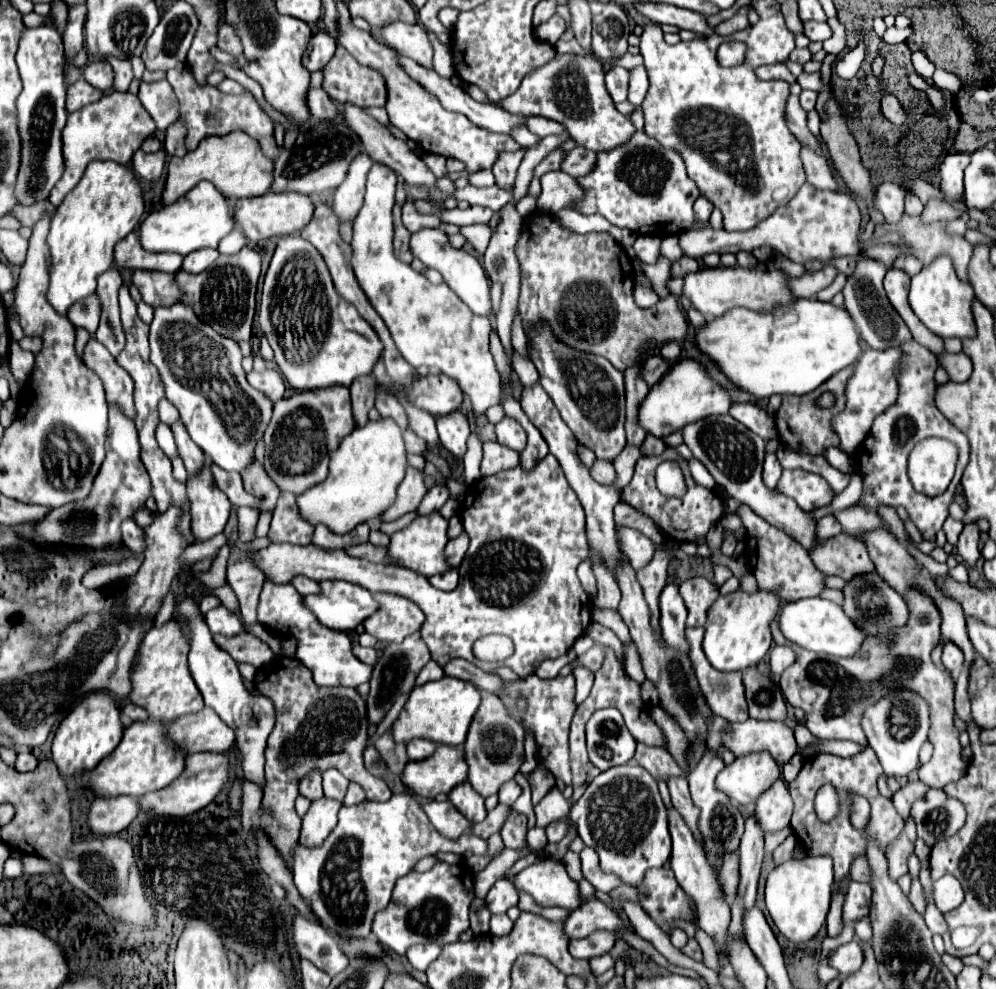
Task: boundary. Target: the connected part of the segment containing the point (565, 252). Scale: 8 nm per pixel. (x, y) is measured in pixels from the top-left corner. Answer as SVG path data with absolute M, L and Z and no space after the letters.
M536 210L524 220L516 256L522 268L520 316L524 324L534 324L540 318L548 320L560 340L564 340L572 348L608 358L620 372L638 360L638 350L646 340L654 338L658 344L664 344L670 340L680 342L688 336L688 320L684 318L674 296L662 298L662 302L654 304L652 308L638 308L634 304L634 268L626 252L614 242L610 234L572 234L562 230L550 214Z

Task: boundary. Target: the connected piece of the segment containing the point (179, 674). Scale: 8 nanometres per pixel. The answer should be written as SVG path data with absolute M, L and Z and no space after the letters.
M172 618L164 628L148 630L148 634L144 636L144 640L140 644L136 664L130 672L132 690L126 696L126 700L142 706L144 710L148 710L150 716L154 716L158 720L166 720L166 722L176 720L184 714L202 710L204 702L202 702L200 690L196 688L196 684L188 672L186 656L188 656L188 642L184 638L184 630L176 618Z

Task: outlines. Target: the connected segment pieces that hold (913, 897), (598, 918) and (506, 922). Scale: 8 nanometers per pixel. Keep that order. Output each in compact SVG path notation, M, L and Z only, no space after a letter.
M918 878L912 880L912 890L910 890L910 896L908 896L908 898L910 898L910 904L916 908L916 912L924 914L926 902L924 902L924 892L922 892L922 886L920 886Z
M590 900L582 904L564 922L564 930L568 932L570 938L586 938L596 930L606 930L616 934L616 930L622 926L624 924L620 920L620 914L600 900Z
M500 914L500 916L492 916L492 920L490 920L490 932L494 934L494 936L504 936L504 934L508 934L510 930L512 930L512 920L506 916L506 914Z

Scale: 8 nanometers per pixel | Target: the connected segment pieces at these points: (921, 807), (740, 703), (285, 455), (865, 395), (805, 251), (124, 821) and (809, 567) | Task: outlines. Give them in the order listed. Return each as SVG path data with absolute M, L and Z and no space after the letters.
M928 790L912 804L912 818L918 828L918 836L926 844L954 836L966 820L966 810L954 798L948 798L942 790Z
M686 628L686 640L690 646L690 660L696 670L700 688L708 700L712 712L728 722L748 720L748 706L744 698L744 686L740 684L740 672L718 672L714 670L700 644L704 628Z
M346 386L306 390L290 398L282 398L274 404L274 414L264 434L264 468L280 490L300 496L326 480L332 452L336 452L342 438L354 428L356 420L352 416L350 390Z
M868 348L862 358L858 360L848 384L846 384L846 408L832 418L832 430L840 438L840 450L844 454L852 454L858 444L868 436L876 416L884 412L888 406L896 402L898 396L898 362L900 362L900 350L888 348L888 350L872 350Z
M804 184L800 192L782 208L778 208L772 216L762 220L756 228L748 232L726 232L726 230L686 230L680 234L680 248L690 258L702 258L710 252L730 252L738 254L740 250L754 250L758 246L768 246L778 250L786 258L798 264L806 264L810 260L830 260L834 256L858 256L856 238L860 232L860 212L856 202L844 192L830 190L814 190L810 184Z
M132 796L116 798L96 798L90 808L88 826L98 834L118 834L138 816L140 806Z
M740 506L736 512L742 524L748 530L746 536L746 550L748 550L748 564L758 580L760 590L772 590L778 594L782 602L796 602L808 596L818 596L824 588L824 574L812 564L808 558L808 550L800 546L792 536L782 532L780 528L768 524L764 518L754 514L748 506Z

